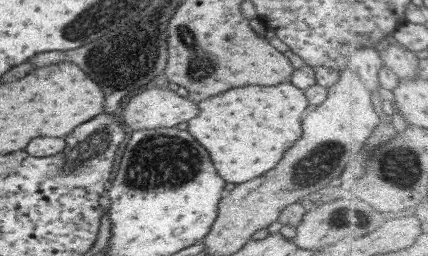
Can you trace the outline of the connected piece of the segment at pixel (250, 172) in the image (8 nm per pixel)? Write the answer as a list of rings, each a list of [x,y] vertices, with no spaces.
[[[291,84],[231,88],[219,96],[201,100],[199,116],[187,122],[187,132],[211,156],[217,174],[231,184],[241,184],[271,170],[283,152],[301,136],[301,114],[307,100]]]

